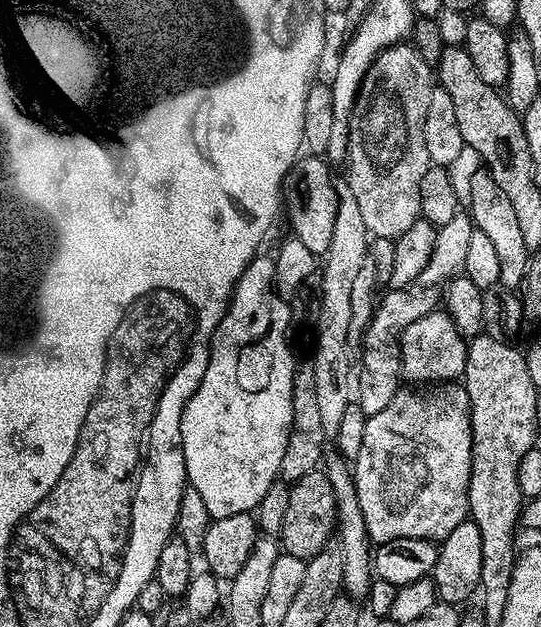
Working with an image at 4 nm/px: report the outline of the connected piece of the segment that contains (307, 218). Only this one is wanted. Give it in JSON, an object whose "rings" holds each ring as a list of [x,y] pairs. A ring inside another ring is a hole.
{"rings":[[[307,157],[294,168],[285,183],[285,215],[287,211],[290,234],[303,242],[316,257],[326,256],[329,245],[333,245],[333,225],[337,225],[339,193],[336,180],[331,180],[330,169],[326,158]]]}

